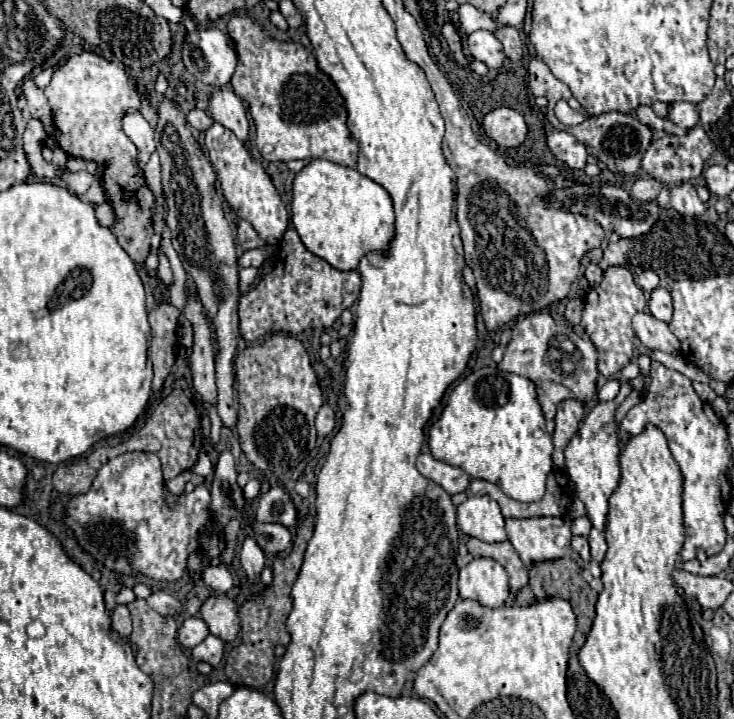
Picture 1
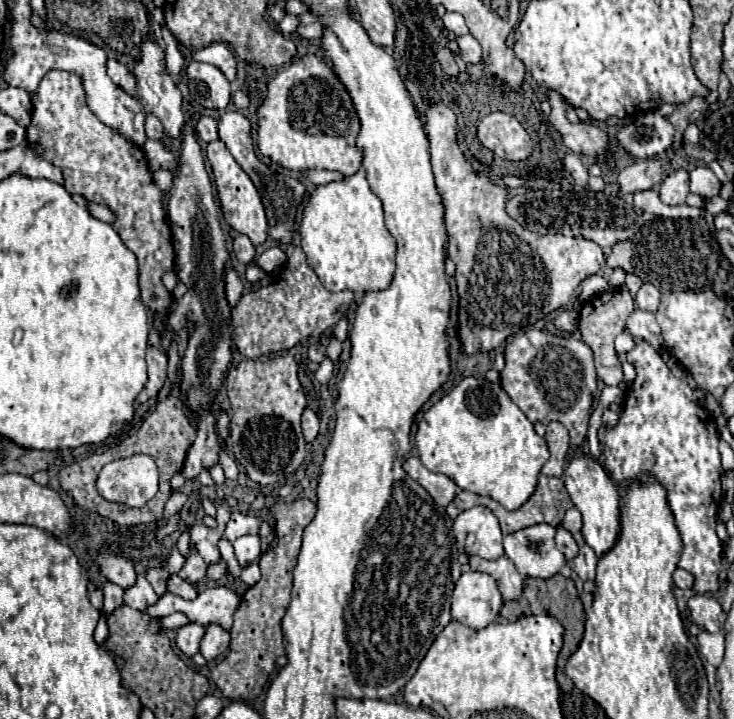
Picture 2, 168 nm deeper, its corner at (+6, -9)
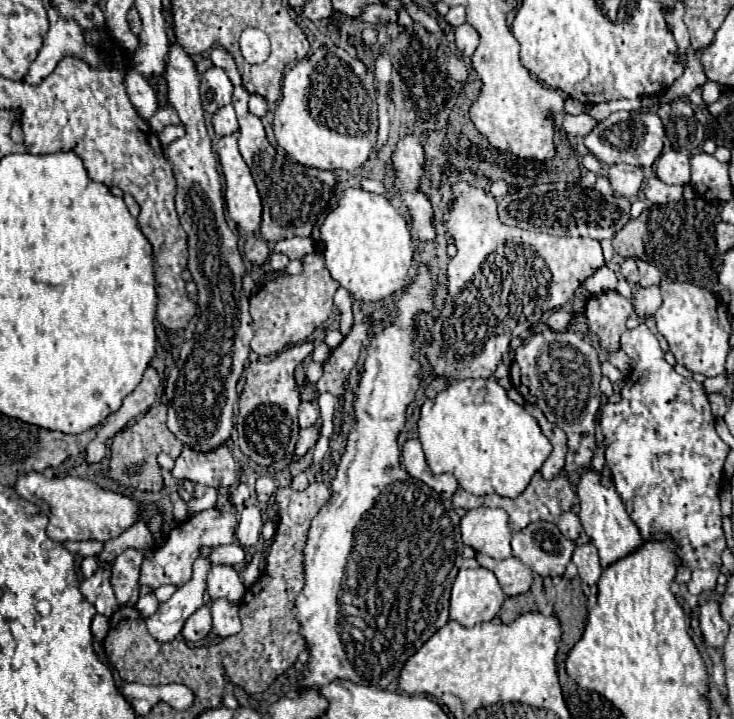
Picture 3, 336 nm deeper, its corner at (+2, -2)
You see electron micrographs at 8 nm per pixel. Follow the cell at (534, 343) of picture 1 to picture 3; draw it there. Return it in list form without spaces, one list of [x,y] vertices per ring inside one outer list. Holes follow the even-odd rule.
[[[544,329],[536,335],[532,335],[524,345],[516,347],[514,363],[510,367],[510,379],[512,379],[512,385],[516,387],[516,391],[526,399],[526,403],[540,407],[550,423],[556,423],[558,427],[562,427],[566,431],[568,455],[566,455],[564,469],[580,471],[580,469],[590,467],[590,459],[596,449],[594,429],[596,429],[596,413],[600,409],[600,379],[602,379],[596,349],[582,335],[578,335],[574,331],[558,333],[552,329]]]

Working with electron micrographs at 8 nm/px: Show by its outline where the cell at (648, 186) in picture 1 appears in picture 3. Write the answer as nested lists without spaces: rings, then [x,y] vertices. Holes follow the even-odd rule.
[[[658,177],[646,179],[646,183],[642,185],[642,191],[644,191],[646,199],[652,201],[654,205],[664,205],[668,202],[678,202],[682,199],[682,187],[666,185]]]

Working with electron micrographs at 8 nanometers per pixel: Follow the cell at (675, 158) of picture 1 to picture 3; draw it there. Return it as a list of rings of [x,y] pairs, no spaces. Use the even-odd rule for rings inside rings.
[[[620,163],[620,165],[612,165],[608,169],[608,179],[616,193],[620,193],[624,197],[634,197],[640,191],[642,181],[646,179],[646,173],[644,173],[644,167]]]

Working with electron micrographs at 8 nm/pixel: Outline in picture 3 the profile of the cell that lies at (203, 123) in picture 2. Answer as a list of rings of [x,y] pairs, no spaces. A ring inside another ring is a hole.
[[[226,105],[222,109],[218,109],[212,117],[212,127],[216,131],[216,135],[224,137],[224,135],[232,135],[238,131],[238,121],[236,121],[236,113],[232,105]]]

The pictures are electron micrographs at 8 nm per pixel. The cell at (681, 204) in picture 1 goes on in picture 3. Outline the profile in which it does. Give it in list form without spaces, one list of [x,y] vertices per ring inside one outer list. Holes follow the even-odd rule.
[[[666,151],[658,159],[658,179],[668,185],[690,183],[690,153],[688,151]]]

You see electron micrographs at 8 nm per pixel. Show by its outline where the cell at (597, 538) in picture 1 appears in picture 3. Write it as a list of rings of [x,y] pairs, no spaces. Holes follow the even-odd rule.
[[[592,543],[586,545],[576,545],[572,561],[578,565],[578,575],[588,583],[594,585],[600,579],[602,567],[600,567],[600,559],[598,559],[598,551]]]

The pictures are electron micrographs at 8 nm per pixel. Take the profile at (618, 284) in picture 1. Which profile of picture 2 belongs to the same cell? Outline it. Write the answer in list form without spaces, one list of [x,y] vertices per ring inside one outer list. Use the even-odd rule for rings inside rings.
[[[616,290],[616,292],[604,292],[592,298],[590,302],[584,304],[580,312],[580,324],[578,324],[580,334],[582,334],[582,340],[592,348],[596,372],[604,384],[616,386],[622,382],[622,364],[614,350],[614,338],[626,328],[626,318],[630,316],[632,310],[634,310],[634,298],[626,290]]]

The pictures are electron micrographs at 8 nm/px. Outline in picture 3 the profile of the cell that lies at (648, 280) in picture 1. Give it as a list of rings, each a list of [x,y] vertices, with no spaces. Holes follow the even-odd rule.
[[[624,259],[620,271],[622,271],[622,275],[626,277],[626,281],[628,281],[630,285],[636,285],[636,283],[638,283],[640,277],[638,277],[638,267],[636,267],[636,261],[634,261],[634,259]]]

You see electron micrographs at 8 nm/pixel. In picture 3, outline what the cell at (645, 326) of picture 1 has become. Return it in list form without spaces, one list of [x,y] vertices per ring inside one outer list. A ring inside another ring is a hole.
[[[648,287],[648,289],[638,289],[634,299],[632,299],[632,305],[636,309],[636,315],[644,321],[646,317],[654,315],[660,305],[662,305],[662,297],[660,297],[660,289],[658,287]]]

